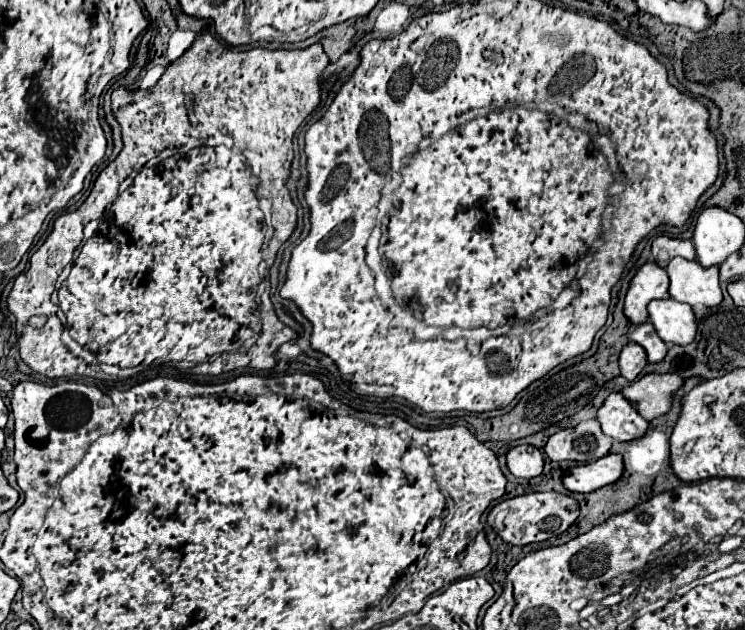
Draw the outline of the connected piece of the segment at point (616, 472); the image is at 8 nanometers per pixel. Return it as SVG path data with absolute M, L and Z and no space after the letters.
M610 453L598 461L572 467L564 475L564 487L572 493L590 493L604 485L616 483L624 473L622 455Z

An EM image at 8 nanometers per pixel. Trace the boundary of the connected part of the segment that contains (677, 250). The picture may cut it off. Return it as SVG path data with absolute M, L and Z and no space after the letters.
M658 237L652 243L652 259L660 265L666 267L670 259L674 257L684 257L688 261L696 259L696 251L692 241L682 241L682 239L670 239L670 237Z

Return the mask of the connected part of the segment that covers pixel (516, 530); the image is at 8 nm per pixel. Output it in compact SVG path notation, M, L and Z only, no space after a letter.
M546 491L546 493L528 493L498 503L490 511L488 523L506 543L528 545L562 535L578 519L578 515L580 515L580 503L572 495Z

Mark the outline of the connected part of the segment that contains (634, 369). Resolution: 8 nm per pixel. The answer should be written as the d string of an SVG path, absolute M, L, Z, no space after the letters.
M628 343L620 353L620 371L628 381L634 381L646 363L646 351L636 343Z

